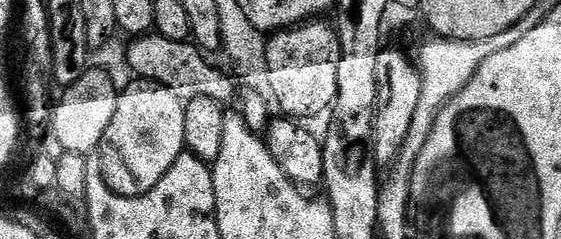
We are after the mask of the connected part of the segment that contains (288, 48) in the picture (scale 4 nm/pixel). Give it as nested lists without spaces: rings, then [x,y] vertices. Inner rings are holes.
[[[309,20],[291,28],[285,28],[267,39],[263,52],[263,65],[268,65],[268,86],[272,89],[271,97],[281,106],[285,115],[296,120],[308,120],[315,114],[329,109],[336,100],[338,92],[338,64],[340,63],[340,40],[337,31],[331,25],[320,22],[324,20]]]

